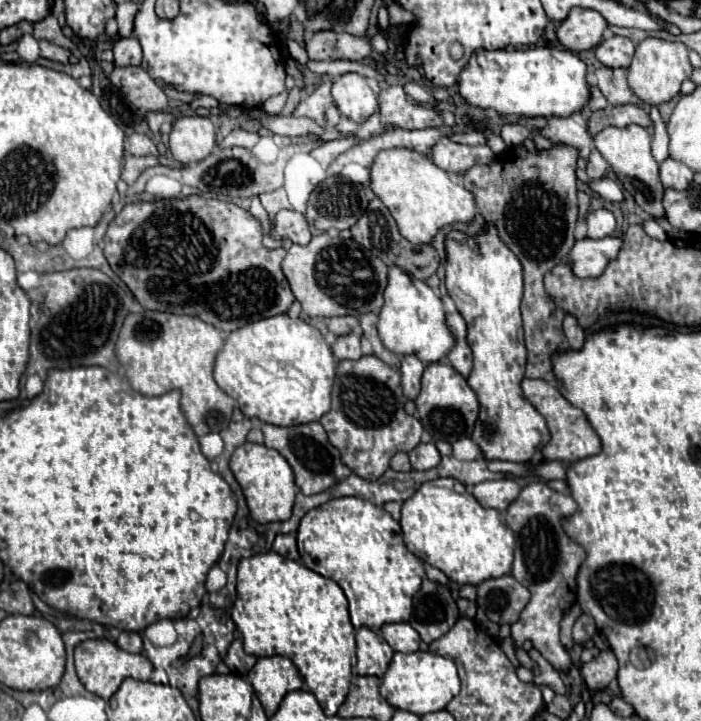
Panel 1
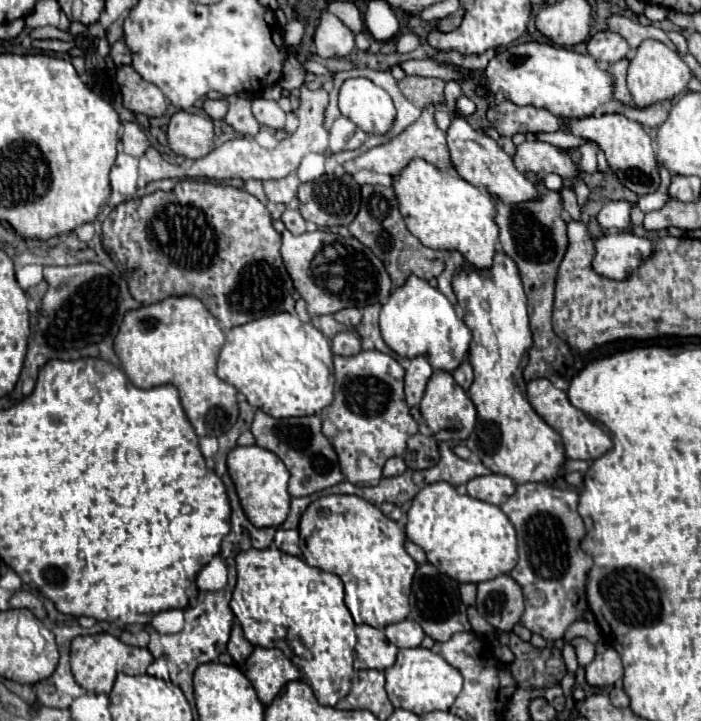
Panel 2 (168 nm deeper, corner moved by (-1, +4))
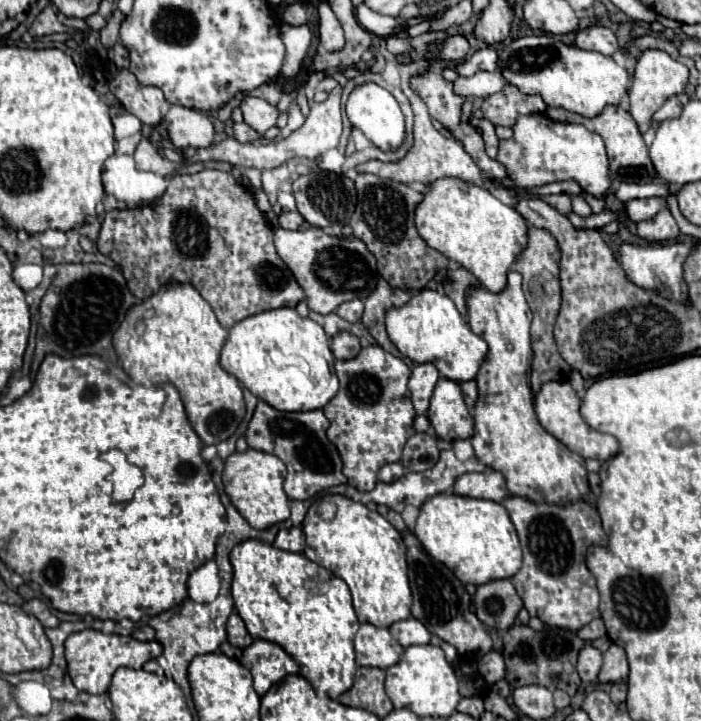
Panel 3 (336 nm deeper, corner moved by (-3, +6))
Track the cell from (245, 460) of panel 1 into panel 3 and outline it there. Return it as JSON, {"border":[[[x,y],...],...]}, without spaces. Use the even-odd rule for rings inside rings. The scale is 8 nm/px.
{"border":[[[248,449],[244,453],[232,453],[224,463],[222,483],[232,505],[254,529],[268,529],[290,517],[290,499],[286,497],[282,483],[286,477],[286,465],[272,453]]]}

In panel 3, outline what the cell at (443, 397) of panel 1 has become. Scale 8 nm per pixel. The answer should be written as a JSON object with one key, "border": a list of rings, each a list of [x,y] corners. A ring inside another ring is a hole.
{"border":[[[440,379],[430,399],[428,419],[438,437],[444,441],[470,439],[474,433],[474,419],[464,403],[460,385],[450,379]]]}

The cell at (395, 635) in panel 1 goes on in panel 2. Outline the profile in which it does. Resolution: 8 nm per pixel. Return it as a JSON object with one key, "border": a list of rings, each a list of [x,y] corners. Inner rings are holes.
{"border":[[[410,619],[386,625],[384,627],[384,635],[396,647],[418,647],[420,641],[424,639],[422,627],[416,621],[410,621]]]}

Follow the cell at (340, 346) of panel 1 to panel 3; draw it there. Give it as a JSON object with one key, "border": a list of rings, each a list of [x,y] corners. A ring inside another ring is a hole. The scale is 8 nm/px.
{"border":[[[338,331],[334,337],[332,337],[332,355],[336,359],[350,359],[350,357],[356,357],[360,353],[360,339],[350,333],[350,331]]]}

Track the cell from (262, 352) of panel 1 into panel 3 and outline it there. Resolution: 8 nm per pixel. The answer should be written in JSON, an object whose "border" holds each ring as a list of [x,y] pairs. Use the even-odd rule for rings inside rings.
{"border":[[[292,307],[262,311],[234,323],[220,365],[278,411],[322,409],[338,393],[334,355],[324,329],[308,317],[300,317]]]}

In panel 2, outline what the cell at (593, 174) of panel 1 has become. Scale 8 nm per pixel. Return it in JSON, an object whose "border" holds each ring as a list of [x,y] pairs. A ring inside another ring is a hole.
{"border":[[[532,133],[526,135],[526,141],[518,145],[514,159],[514,165],[518,171],[532,171],[540,179],[544,179],[548,173],[556,173],[562,178],[572,179],[577,172],[594,173],[598,169],[596,165],[596,145],[586,143],[580,147],[582,161],[574,163],[570,157],[570,149],[540,143]]]}

